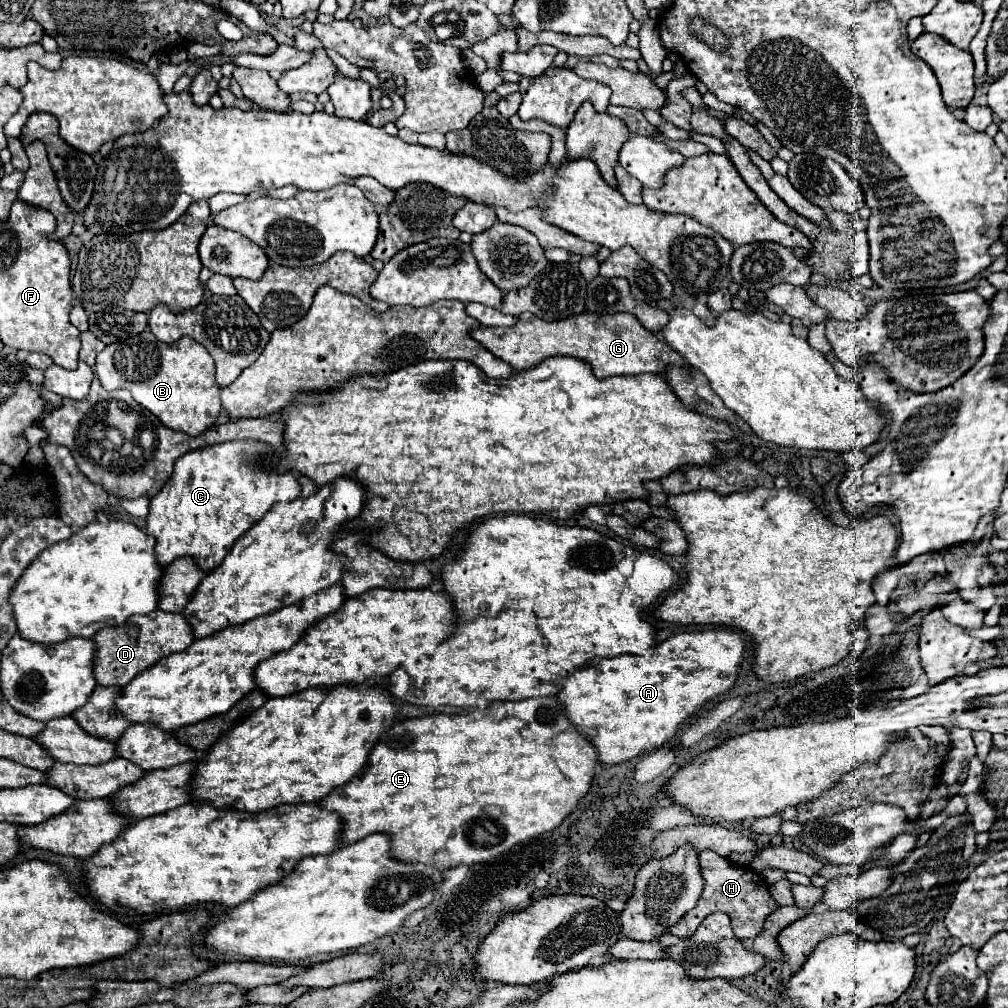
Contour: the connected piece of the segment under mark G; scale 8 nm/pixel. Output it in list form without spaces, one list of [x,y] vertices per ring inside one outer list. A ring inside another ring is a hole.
[[[582,312],[578,316],[570,316],[558,322],[546,322],[532,314],[520,314],[514,326],[510,328],[474,328],[470,336],[480,342],[486,350],[490,350],[496,358],[506,360],[516,372],[532,368],[548,356],[564,354],[576,356],[592,364],[596,376],[606,378],[610,374],[664,374],[668,364],[682,366],[686,360],[674,352],[664,340],[658,340],[654,332],[646,330],[636,316],[632,314],[592,314]]]

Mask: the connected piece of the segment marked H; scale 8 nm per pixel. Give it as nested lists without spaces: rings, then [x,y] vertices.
[[[704,850],[700,852],[700,868],[702,868],[702,876],[706,880],[704,884],[704,892],[696,904],[696,908],[692,908],[690,912],[686,912],[678,924],[674,924],[672,928],[668,928],[670,934],[680,936],[680,938],[692,938],[694,932],[698,930],[698,926],[702,924],[702,920],[712,914],[712,912],[726,912],[732,920],[732,928],[734,934],[740,940],[752,940],[762,932],[762,926],[766,922],[766,918],[780,906],[768,892],[768,886],[760,880],[760,876],[748,868],[738,868],[732,866],[730,860]]]

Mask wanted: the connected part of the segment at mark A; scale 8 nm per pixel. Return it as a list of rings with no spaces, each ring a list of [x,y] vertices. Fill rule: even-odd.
[[[706,628],[684,632],[660,642],[658,648],[652,648],[652,654],[620,654],[616,658],[600,660],[596,666],[586,666],[574,672],[562,682],[562,692],[558,694],[558,698],[564,704],[570,722],[574,722],[580,732],[586,732],[592,738],[594,746],[598,748],[600,762],[618,764],[658,750],[674,738],[674,734],[688,718],[698,714],[698,710],[714,702],[718,696],[730,692],[736,684],[744,654],[746,640],[734,630]]]

